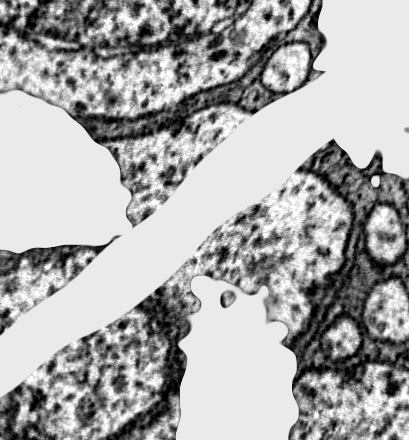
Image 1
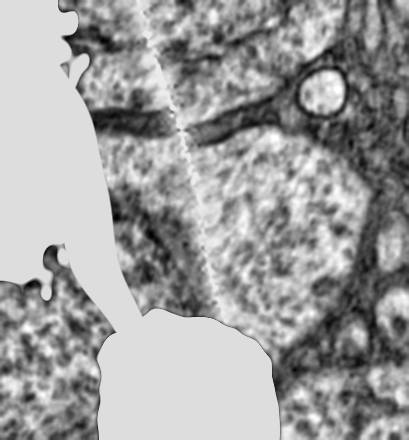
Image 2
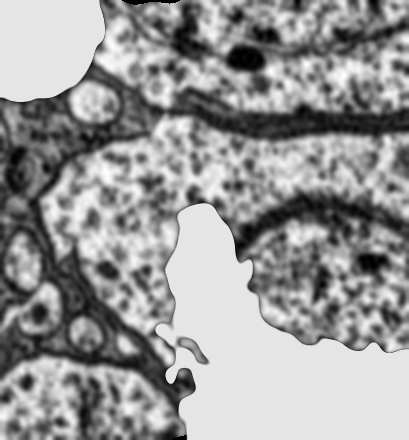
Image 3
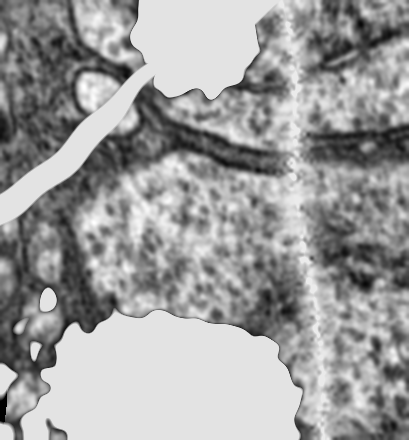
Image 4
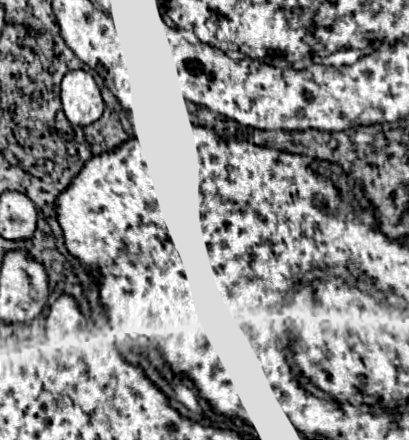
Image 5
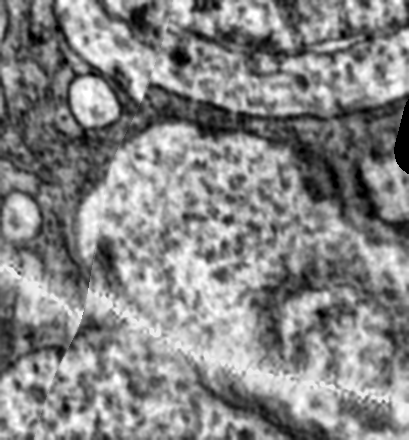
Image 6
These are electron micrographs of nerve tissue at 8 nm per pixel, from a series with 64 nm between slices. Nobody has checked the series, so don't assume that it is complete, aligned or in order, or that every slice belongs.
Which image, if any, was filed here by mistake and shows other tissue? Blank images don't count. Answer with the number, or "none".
none

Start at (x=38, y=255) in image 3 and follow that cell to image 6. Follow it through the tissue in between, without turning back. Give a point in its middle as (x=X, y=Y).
(x=20, y=216)

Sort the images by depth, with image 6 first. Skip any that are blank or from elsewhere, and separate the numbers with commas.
6, 5, 1, 4, 2, 3

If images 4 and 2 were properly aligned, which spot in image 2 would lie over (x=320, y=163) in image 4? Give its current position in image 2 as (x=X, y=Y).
(x=115, y=141)

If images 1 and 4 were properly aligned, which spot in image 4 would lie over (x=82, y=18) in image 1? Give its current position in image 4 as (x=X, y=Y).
(x=322, y=37)

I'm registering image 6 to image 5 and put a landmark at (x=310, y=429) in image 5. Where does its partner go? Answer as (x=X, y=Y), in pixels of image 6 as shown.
(x=296, y=425)

